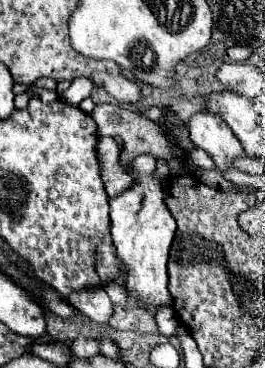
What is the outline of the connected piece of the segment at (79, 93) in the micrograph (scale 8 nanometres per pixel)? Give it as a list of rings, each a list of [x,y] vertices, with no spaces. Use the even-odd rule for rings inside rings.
[[[74,79],[72,85],[58,96],[59,99],[70,105],[78,106],[86,97],[90,97],[90,91],[92,91],[90,79]]]

